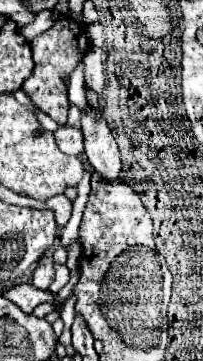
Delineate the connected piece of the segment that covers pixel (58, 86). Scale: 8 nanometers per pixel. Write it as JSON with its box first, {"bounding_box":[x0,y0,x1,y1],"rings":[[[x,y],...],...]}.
{"bounding_box":[22,17,88,125],"rings":[[[68,17],[56,19],[54,25],[46,33],[38,35],[30,45],[32,45],[32,57],[34,57],[36,67],[34,67],[32,75],[24,81],[22,89],[30,97],[30,101],[34,103],[36,109],[40,109],[48,117],[52,117],[58,125],[64,125],[68,119],[68,95],[66,95],[62,75],[70,73],[84,57],[84,53],[88,49],[86,27]]]}

